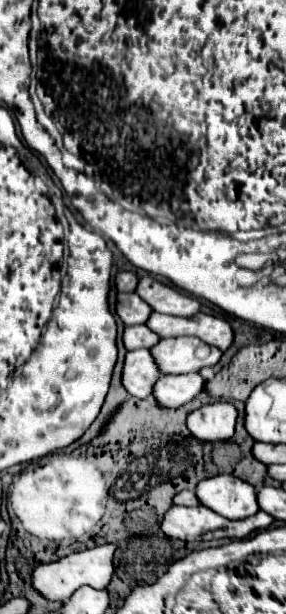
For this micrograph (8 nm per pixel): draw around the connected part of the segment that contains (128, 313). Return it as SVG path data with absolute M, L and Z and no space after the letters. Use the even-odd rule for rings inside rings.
M136 292L118 294L116 302L118 302L116 312L118 312L120 320L124 322L124 326L144 324L150 318L150 314L152 314L152 308Z

